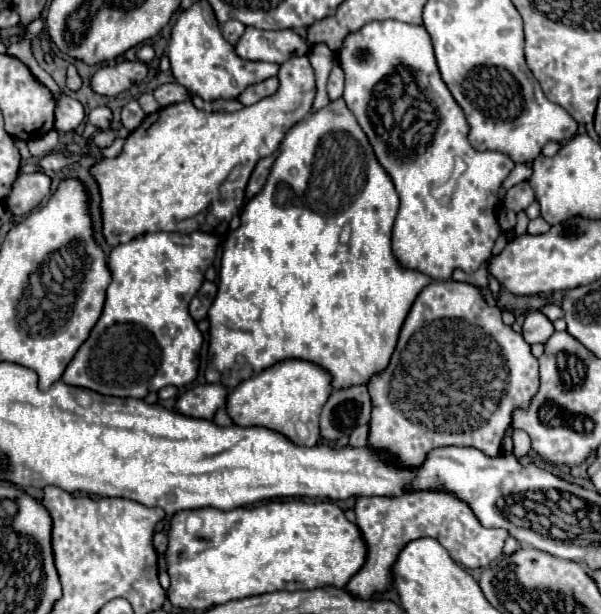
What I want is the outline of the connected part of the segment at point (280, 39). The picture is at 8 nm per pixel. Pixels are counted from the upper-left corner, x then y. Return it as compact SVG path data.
M246 28L244 36L234 46L236 54L244 60L262 60L282 64L292 56L306 56L306 42L292 30L258 30Z

